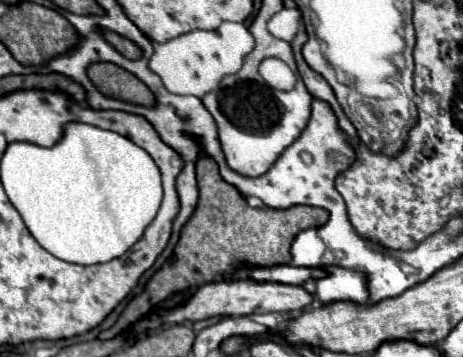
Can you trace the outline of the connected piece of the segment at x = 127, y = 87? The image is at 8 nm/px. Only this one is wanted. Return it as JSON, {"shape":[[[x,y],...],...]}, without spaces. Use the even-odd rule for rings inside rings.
{"shape":[[[92,63],[92,83],[108,97],[152,107],[154,95],[150,89],[126,69],[114,63]]]}

